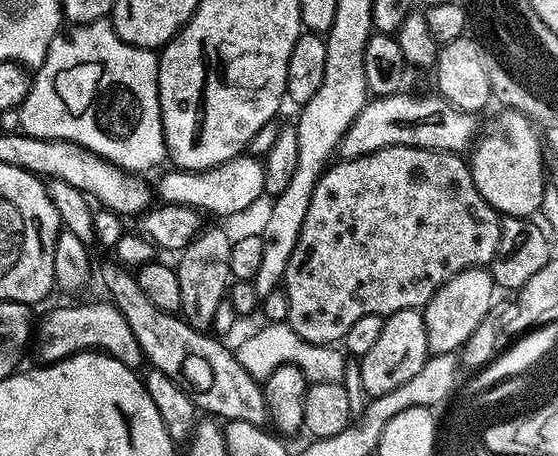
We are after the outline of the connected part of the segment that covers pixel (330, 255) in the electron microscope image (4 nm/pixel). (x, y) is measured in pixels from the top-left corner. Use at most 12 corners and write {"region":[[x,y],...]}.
{"region":[[456,153],[318,180],[288,324],[337,346],[493,266],[503,218]]}

